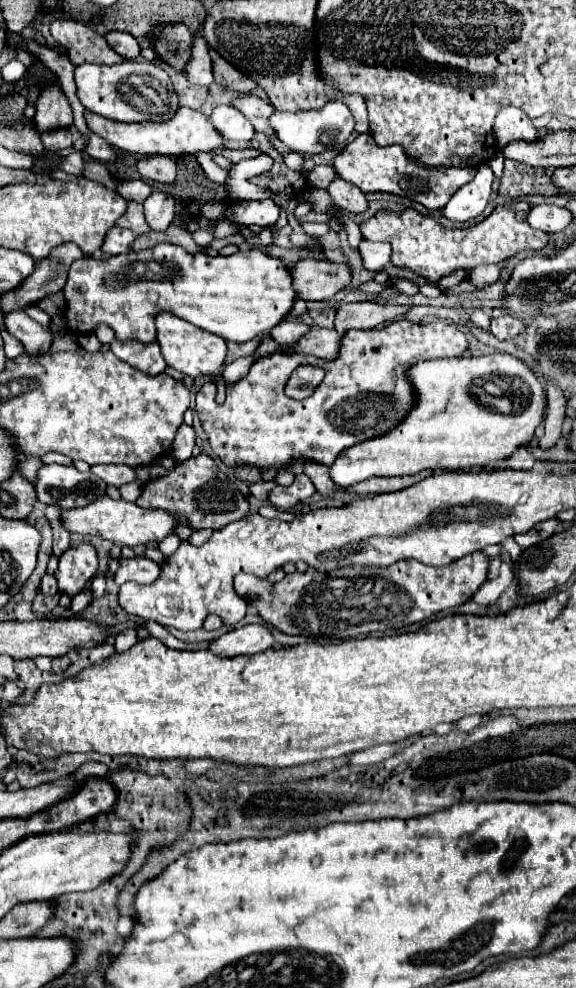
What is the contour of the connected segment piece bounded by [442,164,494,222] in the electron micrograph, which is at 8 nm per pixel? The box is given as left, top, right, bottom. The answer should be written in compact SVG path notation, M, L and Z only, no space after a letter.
M488 164L480 166L480 170L476 172L474 180L464 184L464 188L460 188L452 200L444 206L444 216L456 222L468 222L474 220L488 204L490 200L490 192L492 192L492 180L494 174L490 170Z

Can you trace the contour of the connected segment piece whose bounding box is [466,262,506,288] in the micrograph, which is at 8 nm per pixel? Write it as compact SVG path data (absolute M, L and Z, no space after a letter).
M500 262L500 264L488 264L488 266L478 266L476 270L472 270L468 276L466 276L466 282L474 284L476 288L484 288L484 284L492 284L498 280L500 276L500 270L506 268L506 262Z

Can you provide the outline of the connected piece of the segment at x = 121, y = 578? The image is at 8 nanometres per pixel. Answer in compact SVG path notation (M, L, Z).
M134 556L134 558L118 558L120 566L114 574L114 580L118 586L124 582L138 582L138 584L152 584L156 580L156 574L160 574L160 568L156 562L144 558L144 556Z

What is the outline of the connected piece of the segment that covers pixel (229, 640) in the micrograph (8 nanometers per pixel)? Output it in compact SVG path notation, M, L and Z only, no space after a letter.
M248 624L242 628L234 628L216 640L210 642L208 650L222 658L234 658L240 654L258 654L272 648L274 636L270 628L260 624Z

